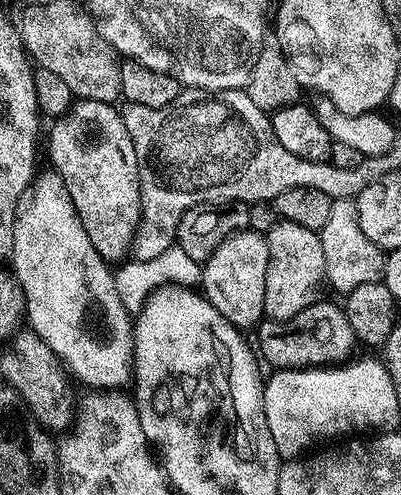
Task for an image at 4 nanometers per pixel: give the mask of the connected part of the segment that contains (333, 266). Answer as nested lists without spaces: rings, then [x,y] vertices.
[[[333,200],[333,211],[319,231],[321,250],[325,250],[326,283],[331,284],[340,294],[357,290],[357,286],[365,286],[365,282],[380,282],[383,278],[385,263],[384,249],[377,247],[369,238],[365,238],[365,230],[361,230],[361,222],[357,218],[355,200]]]

